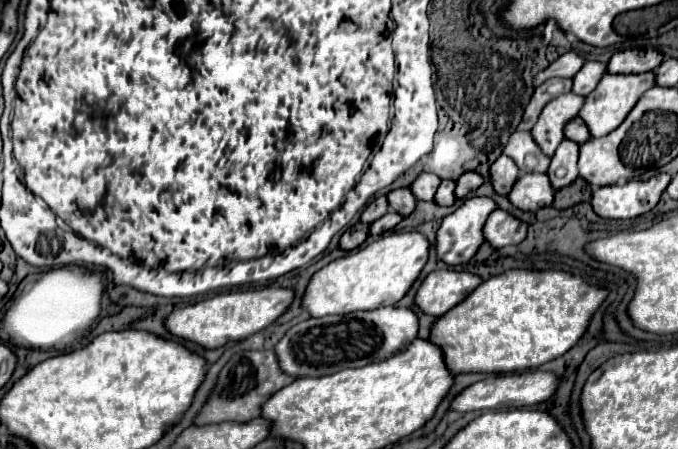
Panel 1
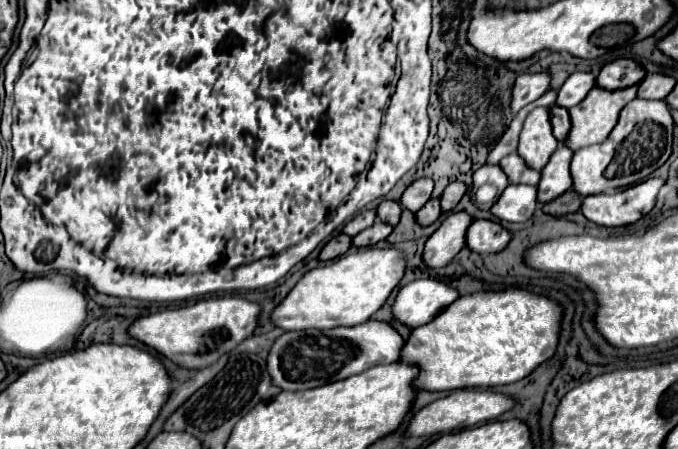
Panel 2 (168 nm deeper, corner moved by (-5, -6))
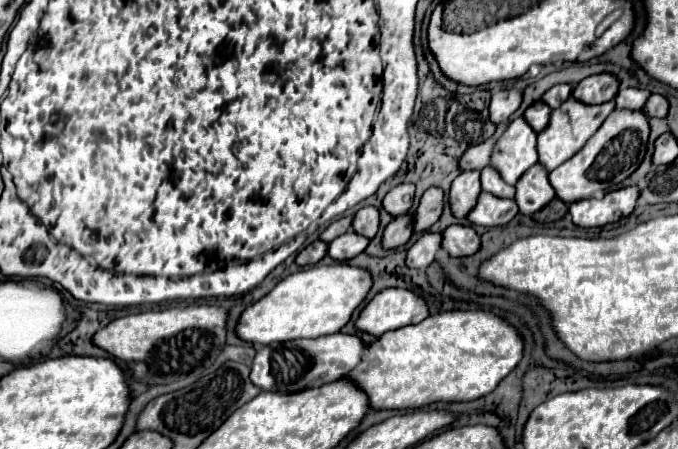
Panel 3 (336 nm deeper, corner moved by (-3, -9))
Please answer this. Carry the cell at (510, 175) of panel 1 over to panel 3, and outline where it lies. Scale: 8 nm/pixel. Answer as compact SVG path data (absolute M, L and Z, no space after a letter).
M476 170L462 172L458 178L452 180L448 190L450 210L458 220L464 220L468 210L472 210L478 194L480 194L480 174Z

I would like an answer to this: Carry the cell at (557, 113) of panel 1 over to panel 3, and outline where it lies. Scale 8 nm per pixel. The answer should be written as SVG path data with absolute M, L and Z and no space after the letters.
M516 118L508 124L504 134L496 140L490 164L502 174L506 184L516 184L518 178L538 162L536 132L524 118Z

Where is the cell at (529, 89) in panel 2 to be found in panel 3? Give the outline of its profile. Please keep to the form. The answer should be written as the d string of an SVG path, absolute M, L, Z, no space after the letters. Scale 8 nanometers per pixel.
M498 90L492 92L490 96L490 104L488 104L488 112L490 112L490 122L500 124L506 122L508 116L520 106L522 102L522 92L520 90Z

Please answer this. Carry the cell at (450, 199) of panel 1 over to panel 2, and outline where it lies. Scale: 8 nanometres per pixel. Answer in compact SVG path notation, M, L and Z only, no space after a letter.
M440 197L430 199L430 201L416 213L416 217L418 217L418 223L420 223L420 225L430 225L430 223L434 223L434 221L440 217Z

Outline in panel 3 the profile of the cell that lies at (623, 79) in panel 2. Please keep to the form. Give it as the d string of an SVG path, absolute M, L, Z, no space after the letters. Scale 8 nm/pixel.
M596 74L584 78L576 88L572 98L582 104L604 104L616 96L618 80L612 74Z

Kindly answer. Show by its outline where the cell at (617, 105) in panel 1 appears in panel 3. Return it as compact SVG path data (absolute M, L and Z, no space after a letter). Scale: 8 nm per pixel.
M568 98L566 102L562 102L562 106L558 106L558 110L552 110L550 126L546 126L546 130L538 132L538 164L542 164L550 172L556 166L560 166L562 162L566 162L566 158L572 158L588 142L590 134L594 134L598 130L598 126L602 126L602 122L606 120L606 116L612 110L614 110L614 102L606 102L600 106L588 106L574 98Z

